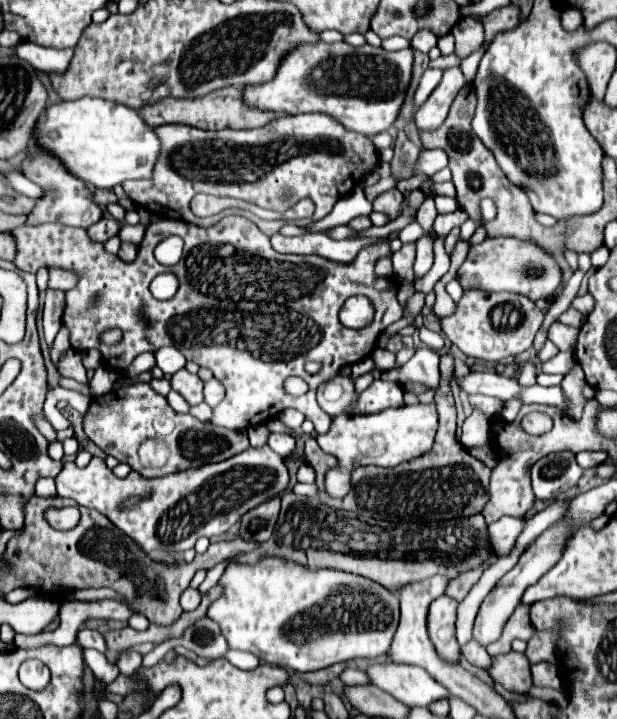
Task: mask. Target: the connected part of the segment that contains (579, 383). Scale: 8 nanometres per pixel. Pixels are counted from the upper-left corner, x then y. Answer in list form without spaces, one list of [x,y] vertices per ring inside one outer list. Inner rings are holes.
[[[575,364],[575,368],[571,372],[567,372],[565,378],[563,378],[563,382],[561,382],[561,390],[565,390],[565,398],[573,400],[573,408],[569,408],[569,416],[573,420],[581,418],[581,400],[583,400],[581,388],[583,386],[585,386],[585,378],[583,378],[581,366]]]

